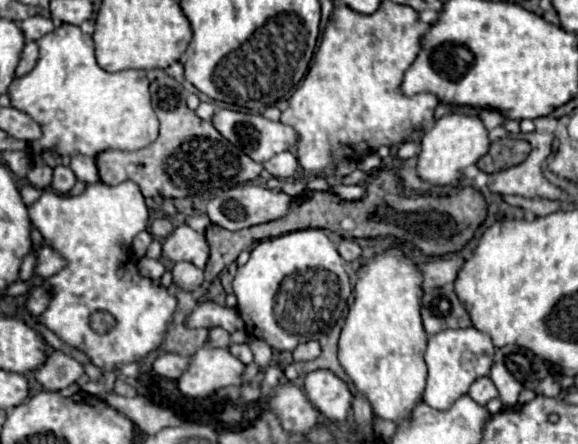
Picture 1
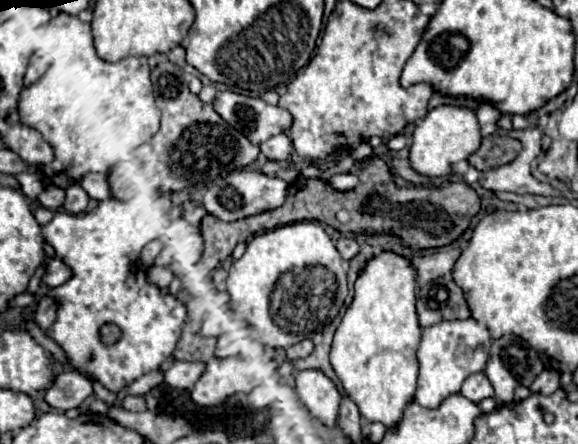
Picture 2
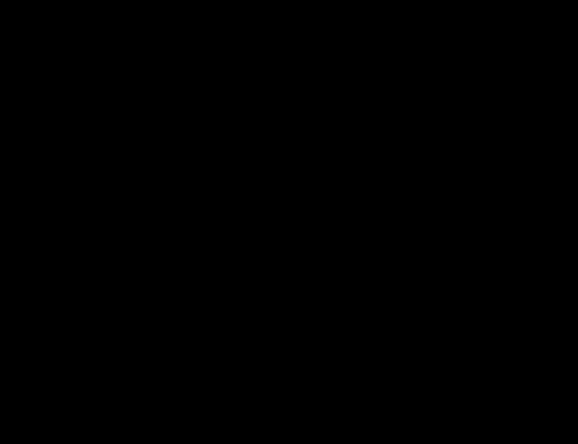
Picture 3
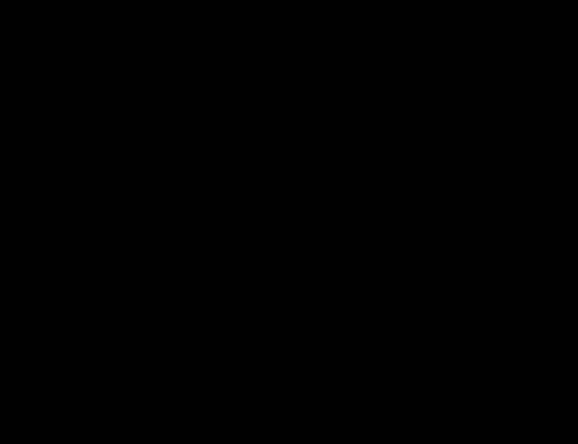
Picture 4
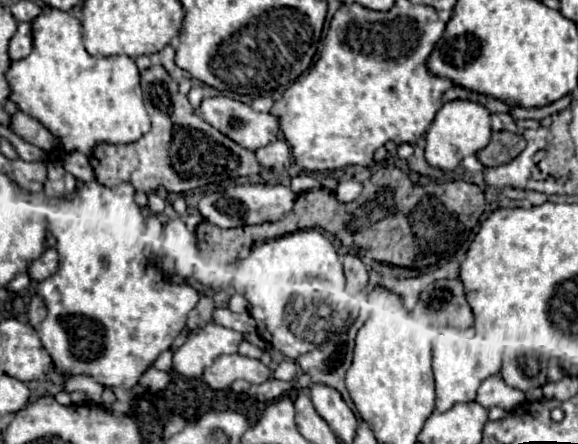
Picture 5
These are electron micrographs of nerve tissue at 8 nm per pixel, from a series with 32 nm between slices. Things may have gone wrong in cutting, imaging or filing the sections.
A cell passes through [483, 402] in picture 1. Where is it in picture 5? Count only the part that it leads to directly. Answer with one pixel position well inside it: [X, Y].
[494, 392]

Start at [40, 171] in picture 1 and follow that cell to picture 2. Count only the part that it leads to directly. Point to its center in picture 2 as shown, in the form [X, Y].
[52, 198]

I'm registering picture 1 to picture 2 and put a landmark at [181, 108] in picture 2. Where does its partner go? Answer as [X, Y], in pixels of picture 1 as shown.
[180, 122]

